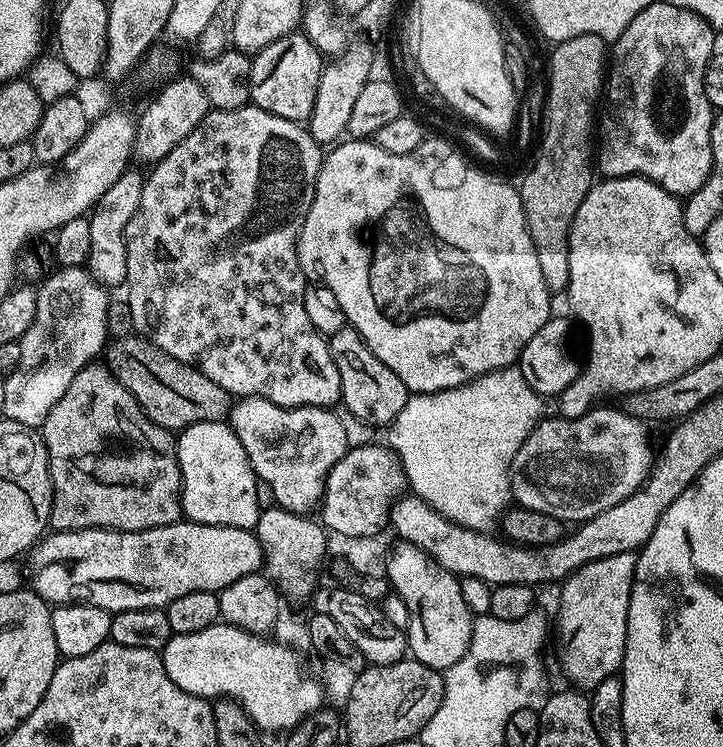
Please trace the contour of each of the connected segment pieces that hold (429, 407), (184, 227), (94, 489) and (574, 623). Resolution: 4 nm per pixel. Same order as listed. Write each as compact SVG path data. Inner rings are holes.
M519 367L499 368L493 372L487 372L485 376L480 376L476 380L470 381L469 384L463 384L457 388L442 390L441 392L422 392L409 395L406 406L402 406L402 414L398 414L398 418L392 421L390 425L392 433L389 434L387 443L392 451L399 456L404 472L408 475L408 488L415 495L421 496L433 510L438 514L442 514L448 520L453 520L464 528L472 528L475 532L487 533L489 530L492 530L490 528L494 527L495 524L497 527L498 521L509 511L510 501L513 499L512 478L510 475L512 460L518 454L524 439L536 429L537 424L540 423L545 415L544 404L545 401L530 386L530 382L526 382L526 378L522 378Z
M255 106L225 112L209 110L193 132L158 161L149 171L152 173L147 173L138 210L134 218L130 218L124 231L126 293L128 292L128 312L132 315L133 326L136 327L133 329L145 340L158 346L158 350L166 350L170 358L178 358L178 362L194 366L202 375L210 378L210 382L218 382L218 386L222 386L222 390L226 390L234 398L257 396L283 408L331 409L336 406L332 404L341 403L338 366L334 366L327 339L315 332L314 322L310 322L306 314L306 277L296 253L296 243L306 222L310 202L314 202L316 175L320 172L321 159L321 145L317 144L303 123L278 118Z
M93 362L78 370L74 374L74 382L66 389L66 394L50 410L42 429L44 445L48 448L48 469L52 475L52 518L51 527L58 532L75 532L78 528L110 528L113 532L141 532L158 526L177 523L182 516L182 505L180 502L180 463L176 461L176 441L173 433L167 428L158 426L142 410L142 406L118 382L111 368L104 362Z
M627 552L626 554L614 554L610 558L595 560L589 564L584 564L577 568L567 580L559 585L560 588L560 609L554 616L554 640L556 636L556 656L560 659L560 668L564 671L564 676L569 680L569 685L580 690L591 690L597 688L602 681L611 676L617 675L621 671L624 663L624 651L626 650L626 622L628 621L628 611L630 610L630 594L632 593L632 582L636 579L636 557L637 553Z

